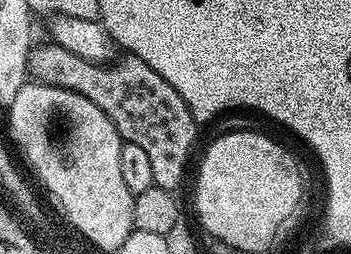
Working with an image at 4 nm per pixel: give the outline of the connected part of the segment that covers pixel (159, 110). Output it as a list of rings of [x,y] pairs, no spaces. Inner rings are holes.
[[[47,43],[42,49],[34,48],[30,52],[28,72],[45,85],[70,89],[91,99],[91,103],[95,103],[95,107],[99,107],[99,111],[103,111],[103,115],[115,123],[122,141],[136,143],[147,151],[153,183],[161,189],[177,191],[185,177],[189,152],[193,149],[199,125],[193,120],[187,103],[179,99],[179,91],[175,91],[175,87],[171,87],[163,75],[151,71],[143,59],[121,55],[121,58],[118,56],[101,64],[80,58],[63,46]]]

